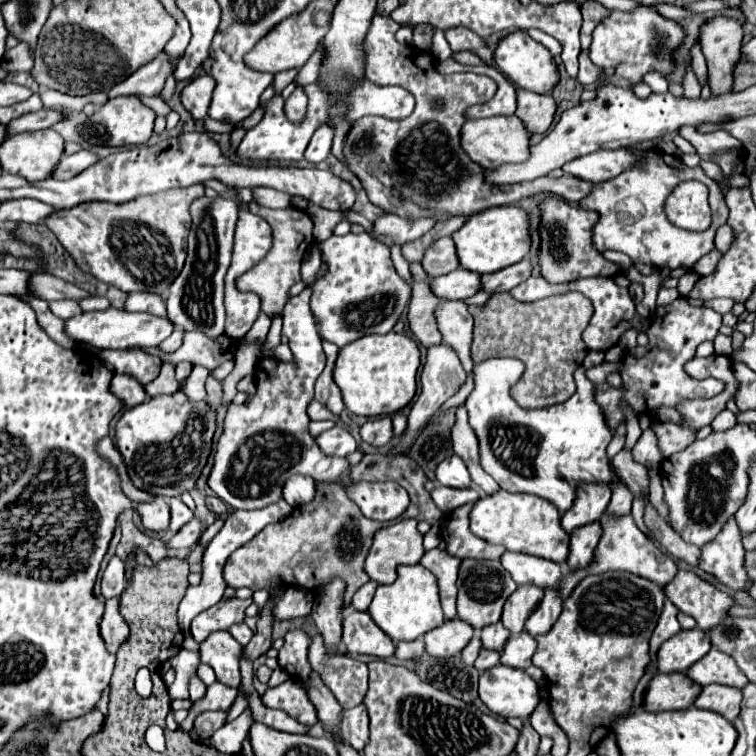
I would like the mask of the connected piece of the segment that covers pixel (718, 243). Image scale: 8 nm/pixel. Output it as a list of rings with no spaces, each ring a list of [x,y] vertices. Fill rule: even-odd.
[[[721,225],[721,227],[717,229],[717,235],[715,235],[715,247],[717,247],[721,253],[725,253],[727,247],[731,245],[731,241],[733,241],[731,227],[729,227],[729,225]]]

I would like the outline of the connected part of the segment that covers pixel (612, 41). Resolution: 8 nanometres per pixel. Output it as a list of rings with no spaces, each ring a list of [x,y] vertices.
[[[637,7],[633,11],[617,11],[611,9],[609,15],[595,27],[593,43],[589,47],[589,57],[599,69],[615,67],[613,75],[601,73],[597,87],[601,85],[617,85],[625,89],[633,89],[633,85],[643,83],[643,77],[651,71],[661,73],[665,79],[675,71],[675,49],[679,49],[685,41],[685,29],[673,19],[659,15],[653,7]]]

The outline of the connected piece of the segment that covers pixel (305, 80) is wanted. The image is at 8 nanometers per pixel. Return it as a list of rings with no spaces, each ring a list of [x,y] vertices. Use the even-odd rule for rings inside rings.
[[[318,49],[313,53],[308,62],[299,70],[293,82],[291,82],[283,90],[283,93],[281,93],[285,100],[291,95],[295,88],[306,86],[317,81],[323,59],[324,53],[321,49]]]

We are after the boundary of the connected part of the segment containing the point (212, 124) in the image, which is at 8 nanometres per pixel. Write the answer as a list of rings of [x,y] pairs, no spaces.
[[[211,118],[205,120],[205,128],[211,133],[230,133],[234,127],[234,124],[215,121]]]

